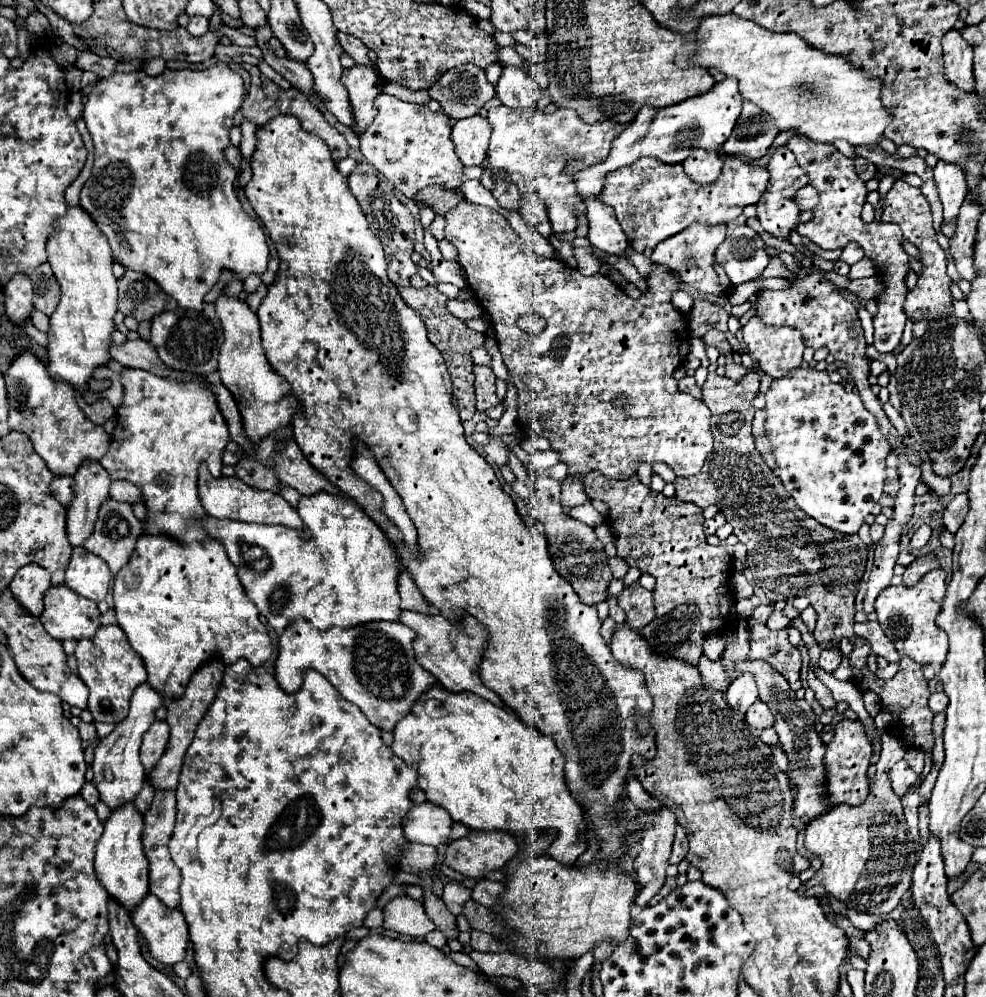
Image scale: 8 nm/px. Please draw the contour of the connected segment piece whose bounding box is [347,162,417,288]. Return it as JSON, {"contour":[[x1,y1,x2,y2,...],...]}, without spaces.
{"contour":[[359,162,347,180,349,180,349,190,355,194,357,202,363,208,363,214,369,220,369,228,373,230,375,236,379,236,379,240,383,244,385,258,387,258,387,264,389,264,389,268,387,268,389,280,397,288,409,286,411,276,417,274,417,266,411,260,413,238,415,238,413,214,397,200,393,188,391,188,391,182,385,176,381,176,369,162]]}

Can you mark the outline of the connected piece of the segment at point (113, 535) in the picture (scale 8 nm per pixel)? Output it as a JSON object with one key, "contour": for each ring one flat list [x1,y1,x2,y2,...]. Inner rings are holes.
{"contour":[[107,500,95,524,95,532,85,540,83,548,103,558,111,570,117,574,135,550,135,540,143,534,143,524,135,518,131,504]]}

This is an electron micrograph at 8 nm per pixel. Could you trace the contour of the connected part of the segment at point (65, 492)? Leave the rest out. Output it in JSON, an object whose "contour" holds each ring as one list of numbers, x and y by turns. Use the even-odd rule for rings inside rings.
{"contour":[[63,476,63,478,53,478,51,482,51,494,55,496,55,500,59,500,63,506,69,506,71,498,73,498,73,478,71,476]]}

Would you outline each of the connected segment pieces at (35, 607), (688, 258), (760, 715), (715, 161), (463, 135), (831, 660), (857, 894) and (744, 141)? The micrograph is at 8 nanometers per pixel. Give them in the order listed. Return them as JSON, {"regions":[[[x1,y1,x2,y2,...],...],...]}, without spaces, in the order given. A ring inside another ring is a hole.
{"regions":[[[27,564,17,572,13,582,9,584,9,590,11,590,13,598,31,616,41,616,43,596,49,586,51,586,51,574,37,564]],[[691,224,691,228,685,228,683,232,671,236,669,240,663,240,653,250,651,262,671,266,671,270,681,278,681,282,695,292,723,296,719,276,717,276,713,264,715,264,715,250,725,240,725,230,727,230,727,224,715,224,715,226,711,226,711,224]],[[757,700,757,702,747,710,745,722,747,722,749,726,753,726,753,728,765,730,765,728,769,728,769,726,775,724,775,716,771,714,771,710,769,710,769,706,767,706,765,702]],[[693,150,691,156,683,162,683,168,685,168,685,174,697,184,711,184,719,178,723,160,717,156,717,152]],[[479,114,455,122,451,140,455,144,455,154,465,166,481,166,487,156,489,134,489,120]],[[825,648,825,650,821,652,819,666,821,666,825,672,833,672,833,670,839,666,839,662,841,662,841,658,839,658,839,654,837,654,833,648]],[[883,732,881,760,877,762,877,774,869,784,867,800,861,806,833,806,831,812,821,814,807,824,805,846,821,858,823,868,804,884,806,889,825,886,829,896,873,916,889,914,897,908,901,896,911,886,911,872,915,868,915,842,909,834,901,800,895,796,887,776,887,768,901,760,903,754,905,746,901,746,895,736,891,738,889,732]],[[749,100,743,102,743,112,733,128,733,134,723,144,725,154,739,154,749,158,761,158,775,136,779,134,779,128,775,128,775,122]]]}

